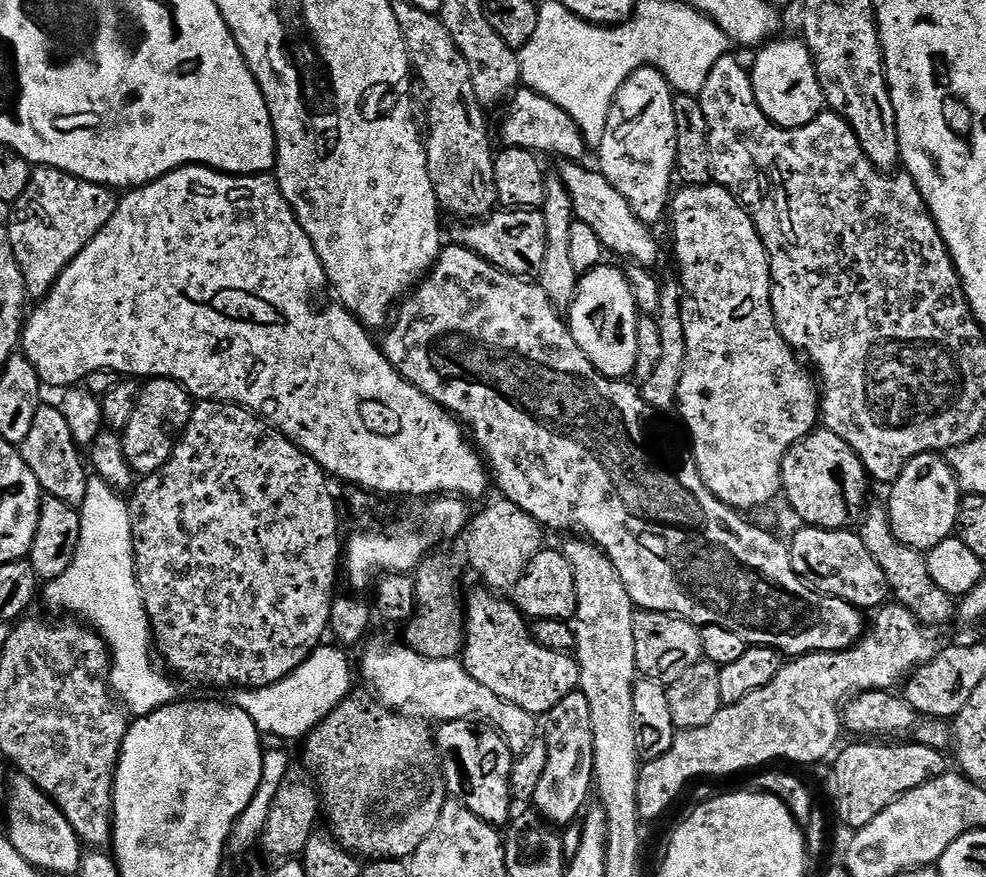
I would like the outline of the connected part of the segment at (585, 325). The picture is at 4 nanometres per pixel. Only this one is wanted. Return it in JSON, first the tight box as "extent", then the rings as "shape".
{"extent":[566,268,638,380],"shape":[[[591,268],[579,277],[576,297],[566,312],[566,323],[572,330],[574,342],[578,342],[580,349],[587,354],[588,361],[603,376],[609,376],[612,380],[622,380],[633,375],[638,348],[637,321],[635,298],[625,273],[620,268]]]}

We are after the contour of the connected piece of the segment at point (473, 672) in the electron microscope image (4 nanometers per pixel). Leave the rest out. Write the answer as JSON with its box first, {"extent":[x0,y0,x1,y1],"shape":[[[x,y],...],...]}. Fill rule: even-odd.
{"extent":[462,590,580,718],"shape":[[[479,590],[466,600],[466,631],[462,661],[464,668],[474,679],[492,690],[500,699],[531,712],[536,718],[543,717],[562,698],[577,691],[580,686],[580,668],[571,655],[551,652],[532,639],[529,621],[517,610],[511,599],[499,600],[499,595],[488,590]]]}

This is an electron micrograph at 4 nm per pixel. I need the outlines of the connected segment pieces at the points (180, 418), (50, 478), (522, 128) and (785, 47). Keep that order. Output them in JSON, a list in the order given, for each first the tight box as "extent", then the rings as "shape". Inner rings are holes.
[{"extent":[122,378,193,473],"shape":[[[152,378],[141,387],[129,422],[122,429],[124,453],[133,473],[157,472],[171,458],[180,433],[190,422],[193,407],[193,397],[177,380]]]},{"extent":[18,403,90,509],"shape":[[[41,403],[34,414],[30,434],[18,445],[20,457],[30,466],[34,478],[38,478],[41,489],[47,495],[66,502],[74,509],[79,509],[80,503],[86,498],[86,486],[90,479],[86,464],[80,461],[79,449],[71,436],[70,427],[60,413],[55,403]],[[84,468],[85,472],[84,473]]]},{"extent":[500,87,589,162],"shape":[[[517,87],[510,97],[507,108],[504,125],[500,128],[500,136],[507,147],[527,148],[537,146],[536,144],[545,144],[554,155],[561,156],[559,159],[564,162],[580,162],[585,159],[584,155],[589,155],[589,146],[582,138],[574,118],[570,118],[570,114],[566,114],[562,106],[550,102],[550,98],[538,94],[533,88]]]},{"extent":[750,38,825,128],"shape":[[[776,38],[755,53],[750,75],[758,106],[779,128],[808,128],[811,120],[825,107],[824,91],[820,88],[812,54],[803,39]]]}]

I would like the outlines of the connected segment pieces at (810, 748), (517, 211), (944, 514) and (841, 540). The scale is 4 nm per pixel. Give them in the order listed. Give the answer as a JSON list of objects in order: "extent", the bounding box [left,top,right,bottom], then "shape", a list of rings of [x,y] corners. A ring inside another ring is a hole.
[{"extent":[637,602,938,821],"shape":[[[892,602],[881,607],[871,617],[866,631],[852,648],[846,652],[811,652],[809,656],[797,656],[785,663],[778,674],[762,690],[754,690],[754,694],[746,694],[742,702],[721,707],[714,722],[706,722],[706,726],[677,731],[674,742],[662,758],[647,761],[640,769],[638,778],[637,810],[641,821],[656,820],[676,800],[676,795],[691,780],[699,776],[732,776],[735,772],[744,772],[747,768],[763,769],[771,760],[793,760],[796,764],[816,764],[837,751],[842,732],[842,705],[849,697],[859,696],[862,692],[883,692],[895,689],[905,678],[921,664],[928,663],[938,651],[935,644],[927,636],[925,629],[912,612]]]},{"extent":[455,208,546,278],"shape":[[[510,208],[463,225],[455,243],[476,252],[495,268],[521,278],[539,277],[542,261],[546,259],[546,218],[535,208]]]},{"extent":[886,454,962,554],"shape":[[[940,454],[916,456],[891,485],[886,507],[894,534],[906,546],[925,554],[955,533],[962,491],[947,459]]]},{"extent":[790,527,889,610],"shape":[[[803,527],[790,539],[792,568],[809,588],[826,596],[842,598],[861,610],[876,610],[889,599],[886,574],[866,550],[862,538],[852,530]]]}]

